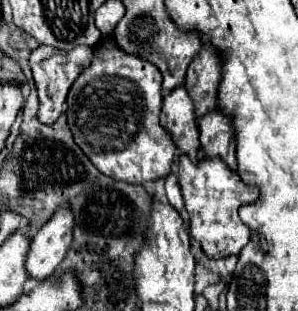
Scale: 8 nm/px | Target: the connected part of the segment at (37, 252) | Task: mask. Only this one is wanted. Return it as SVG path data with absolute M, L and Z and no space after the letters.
M58 206L56 214L36 232L30 244L26 270L30 278L44 280L54 274L56 266L66 258L72 246L74 218L68 206Z

